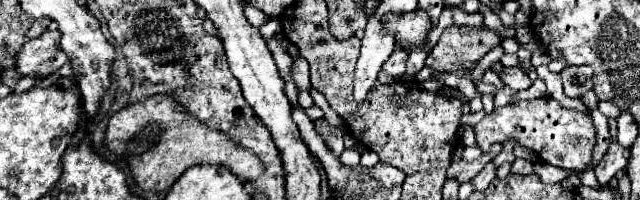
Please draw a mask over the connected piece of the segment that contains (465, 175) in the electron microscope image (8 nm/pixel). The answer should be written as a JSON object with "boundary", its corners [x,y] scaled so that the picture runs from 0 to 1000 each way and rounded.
{"boundary":[[[773,715],[770,735],[767,735],[767,755],[761,755],[761,765],[755,765],[748,795],[742,795],[742,805],[736,805],[736,815],[730,815],[730,805],[717,805],[717,815],[705,815],[702,825],[702,865],[698,865],[698,885],[702,895],[711,895],[711,905],[717,905],[717,915],[727,915],[727,905],[736,905],[780,755],[786,745],[786,725],[783,715]]]}

